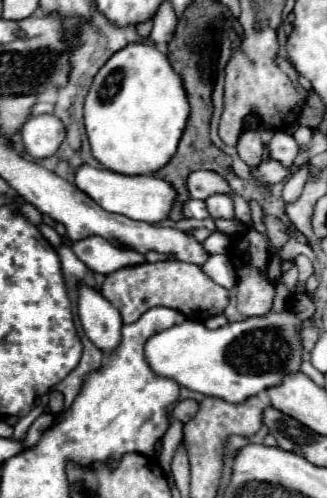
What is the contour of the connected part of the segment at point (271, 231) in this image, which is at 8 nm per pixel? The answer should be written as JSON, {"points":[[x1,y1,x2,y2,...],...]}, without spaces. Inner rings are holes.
{"points":[[265,218,265,234,257,232,255,228,247,228,239,238,231,238,231,248,229,248,229,258,235,262,237,270,237,310,243,316,263,316,267,310,271,310,273,296,275,296,275,286,267,278,267,262,269,262,269,244,279,248,287,240,287,228,275,220,275,218]]}

